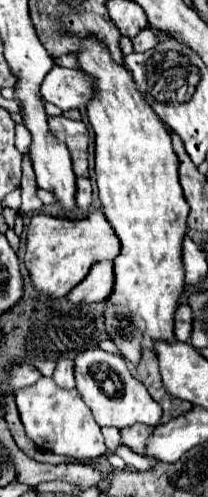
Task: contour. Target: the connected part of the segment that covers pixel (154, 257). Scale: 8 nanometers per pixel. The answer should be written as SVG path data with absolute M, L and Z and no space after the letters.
M88 38L82 42L84 50L78 54L78 68L96 78L96 96L86 106L88 120L96 134L96 182L100 190L102 212L114 228L122 248L114 258L114 288L104 300L104 324L110 340L116 344L120 354L134 366L142 360L142 348L154 352L156 340L174 342L172 322L176 306L180 306L186 278L182 264L182 240L188 230L188 202L182 196L178 182L178 158L172 150L172 140L166 126L154 114L154 110L144 102L142 94L136 90L132 74L110 58L106 46Z

